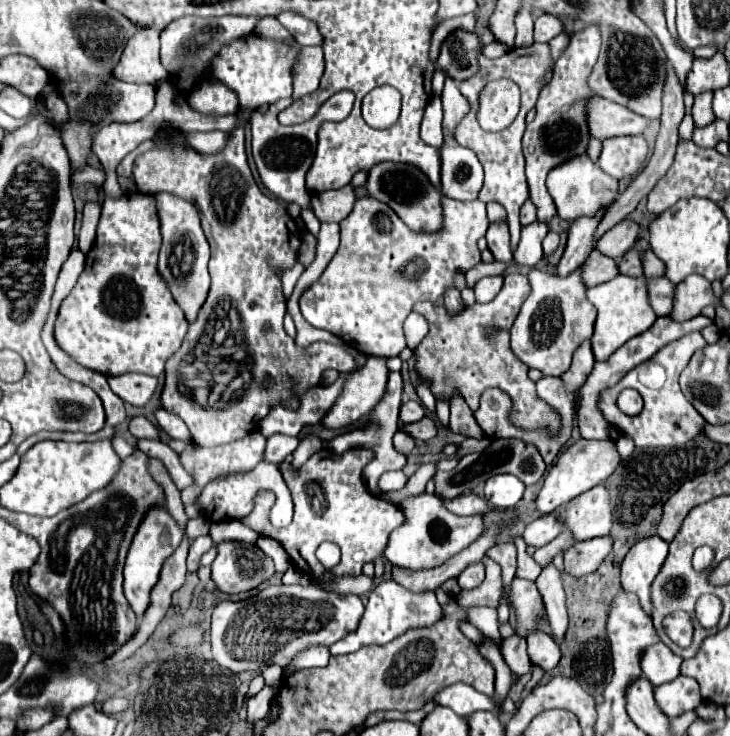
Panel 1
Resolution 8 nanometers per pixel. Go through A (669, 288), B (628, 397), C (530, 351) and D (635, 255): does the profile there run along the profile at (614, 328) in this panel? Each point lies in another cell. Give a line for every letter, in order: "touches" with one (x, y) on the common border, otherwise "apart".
A: touches (649, 299)
B: apart
C: touches (595, 311)
D: touches (631, 276)

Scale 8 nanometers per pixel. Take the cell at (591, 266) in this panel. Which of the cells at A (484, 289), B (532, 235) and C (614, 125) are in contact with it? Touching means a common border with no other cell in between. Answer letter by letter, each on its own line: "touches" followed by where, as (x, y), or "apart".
A: apart
B: apart
C: apart

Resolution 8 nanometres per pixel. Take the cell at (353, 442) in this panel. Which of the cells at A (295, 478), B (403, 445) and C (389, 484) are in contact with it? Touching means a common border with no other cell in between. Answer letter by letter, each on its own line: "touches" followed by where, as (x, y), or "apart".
A: touches (364, 465)
B: touches (394, 445)
C: touches (383, 474)

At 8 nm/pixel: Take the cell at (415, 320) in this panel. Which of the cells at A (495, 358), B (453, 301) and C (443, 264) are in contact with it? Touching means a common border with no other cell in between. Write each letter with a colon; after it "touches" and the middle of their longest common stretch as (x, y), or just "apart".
A: touches (428, 326)
B: apart
C: touches (403, 328)

